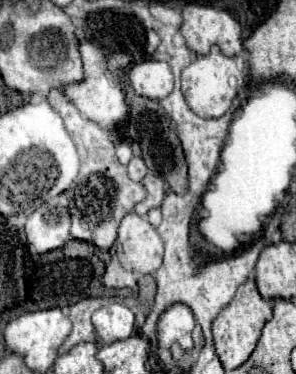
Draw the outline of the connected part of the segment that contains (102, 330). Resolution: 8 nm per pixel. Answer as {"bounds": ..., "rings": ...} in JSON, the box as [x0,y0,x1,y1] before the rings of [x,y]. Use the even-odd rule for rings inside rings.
{"bounds":[93,302,135,344],"rings":[[[111,302],[93,312],[93,326],[103,344],[113,344],[135,334],[135,316],[125,304]]]}

